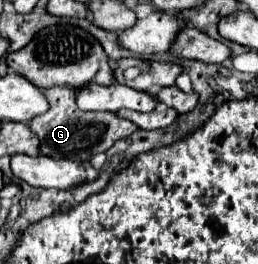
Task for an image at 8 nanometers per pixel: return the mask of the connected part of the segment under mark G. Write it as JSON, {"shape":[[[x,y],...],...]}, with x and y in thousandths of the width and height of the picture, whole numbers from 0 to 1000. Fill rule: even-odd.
{"shape":[[[256,330],[178,337],[194,413],[171,436],[147,436],[116,458],[116,489],[155,519],[155,580],[194,595],[326,610],[341,602],[341,587],[419,572],[457,527],[481,527],[535,489],[512,458],[488,458],[457,443],[450,428],[349,428],[349,420],[302,413],[287,360],[295,345]]]}

